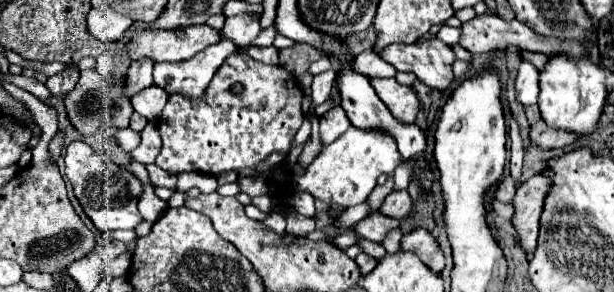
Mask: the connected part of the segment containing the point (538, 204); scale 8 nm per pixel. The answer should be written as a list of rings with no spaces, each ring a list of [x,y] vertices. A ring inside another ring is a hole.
[[[535,174],[533,178],[517,186],[515,198],[511,202],[515,208],[511,224],[515,226],[519,244],[525,250],[529,260],[537,246],[539,216],[541,216],[543,200],[545,200],[545,194],[549,192],[549,186],[551,186],[551,178],[547,174]]]

